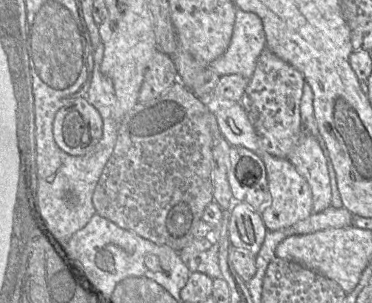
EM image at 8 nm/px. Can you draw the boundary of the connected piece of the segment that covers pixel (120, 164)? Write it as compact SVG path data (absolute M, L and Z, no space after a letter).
M177 80L165 93L146 103L136 103L119 123L113 153L107 161L93 193L92 201L96 214L112 221L119 227L132 231L157 245L165 245L176 252L181 251L194 238L194 227L202 220L206 206L213 201L212 144L215 134L221 133L216 117L209 107L193 92Z

